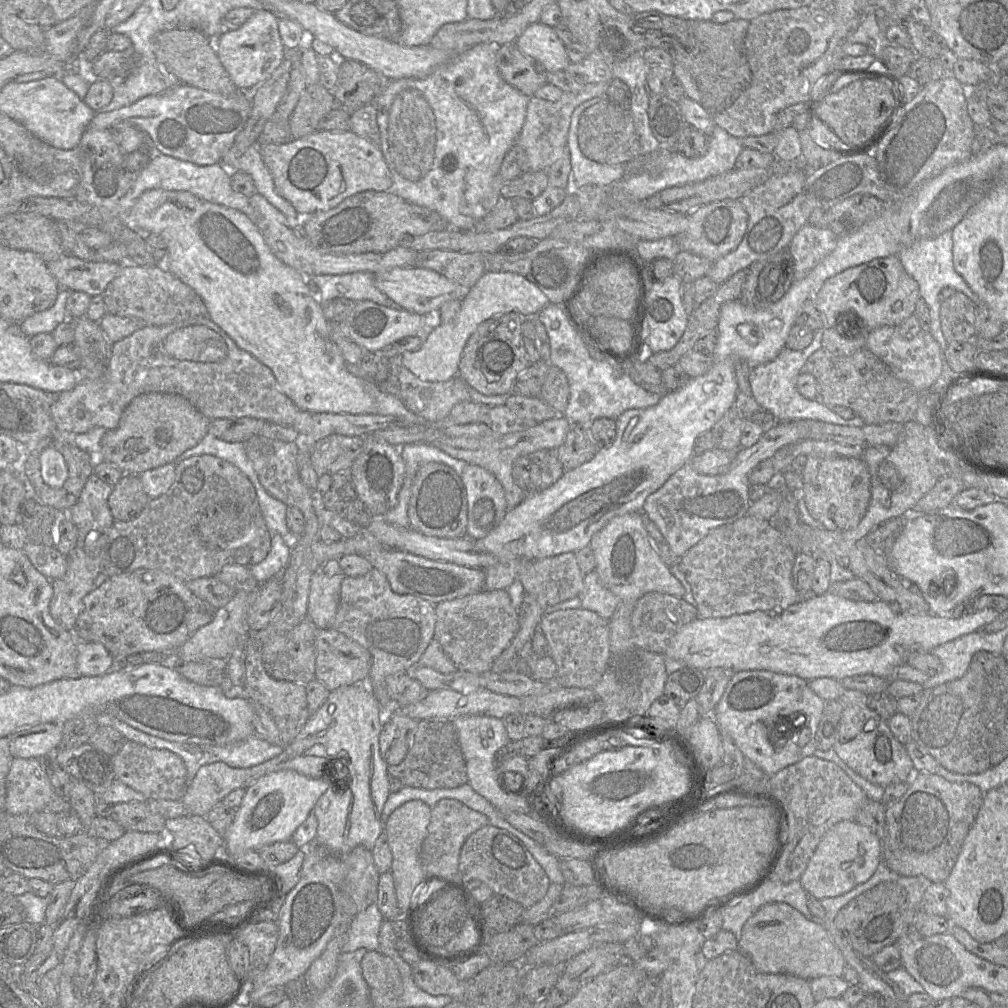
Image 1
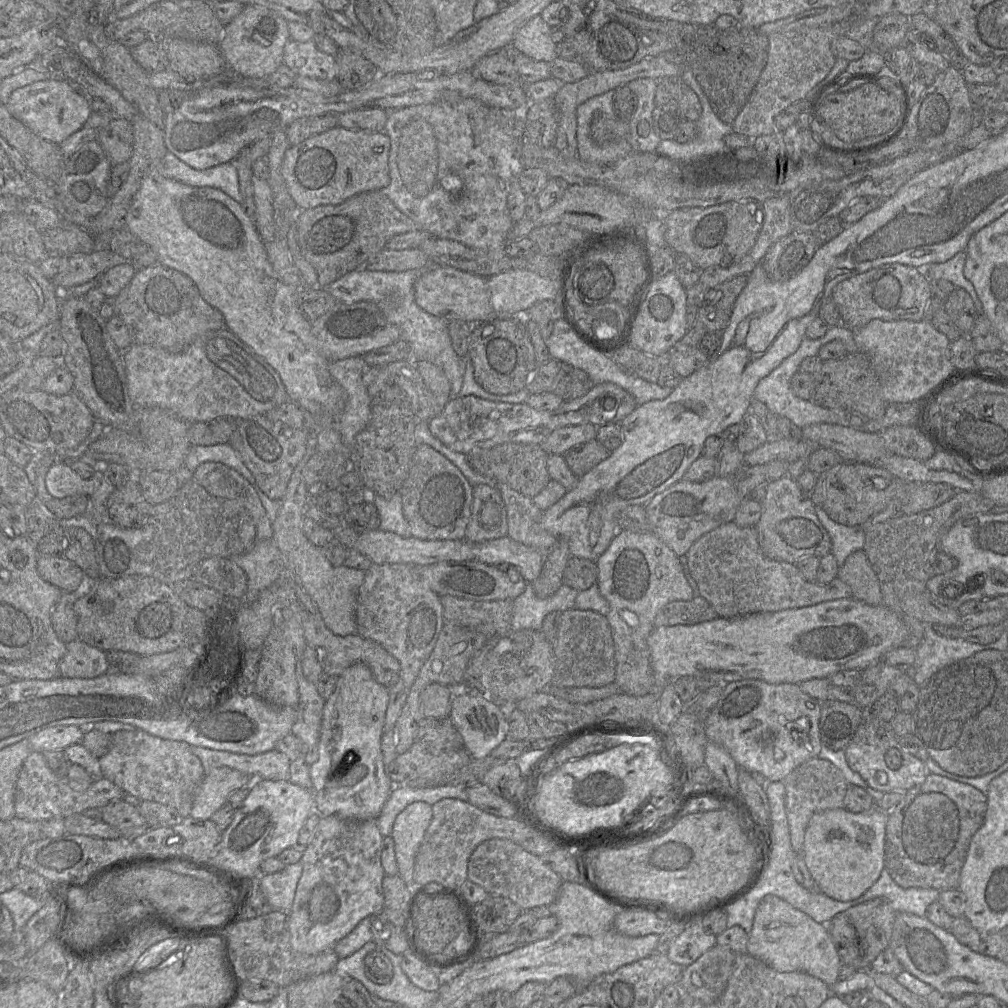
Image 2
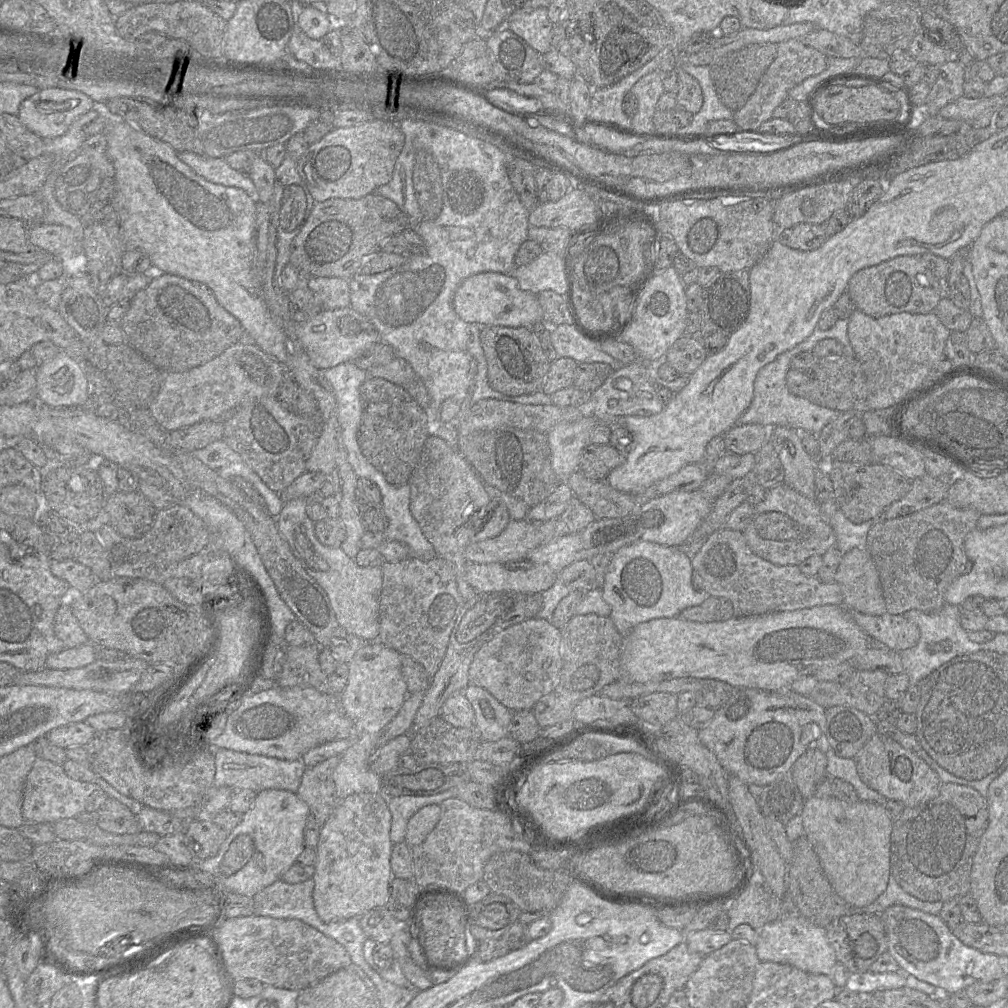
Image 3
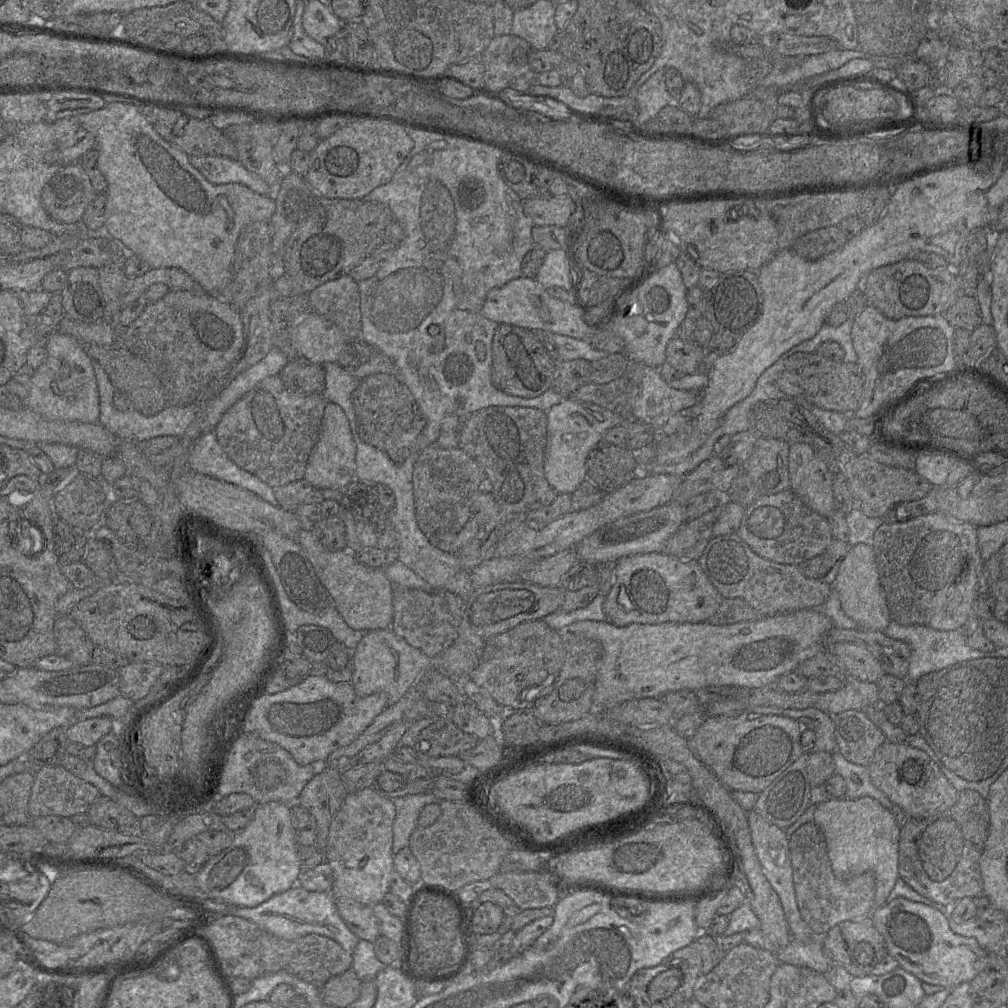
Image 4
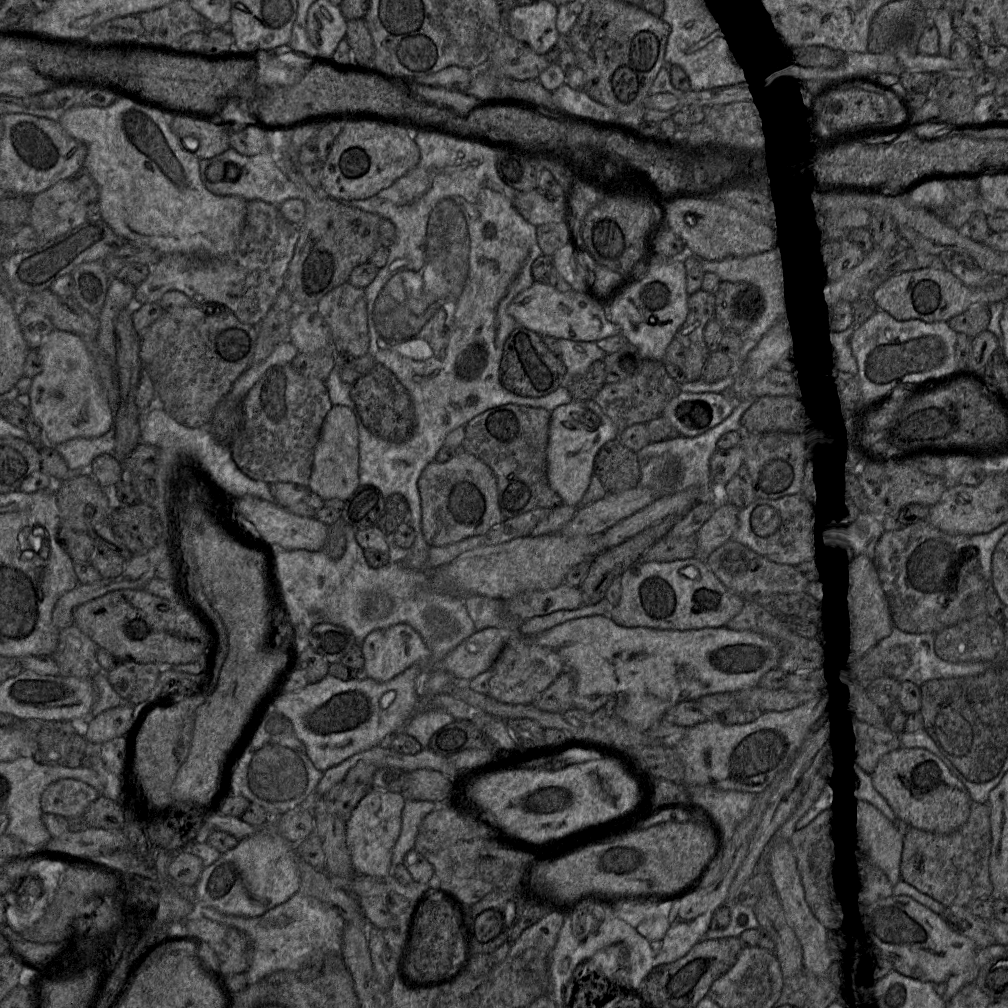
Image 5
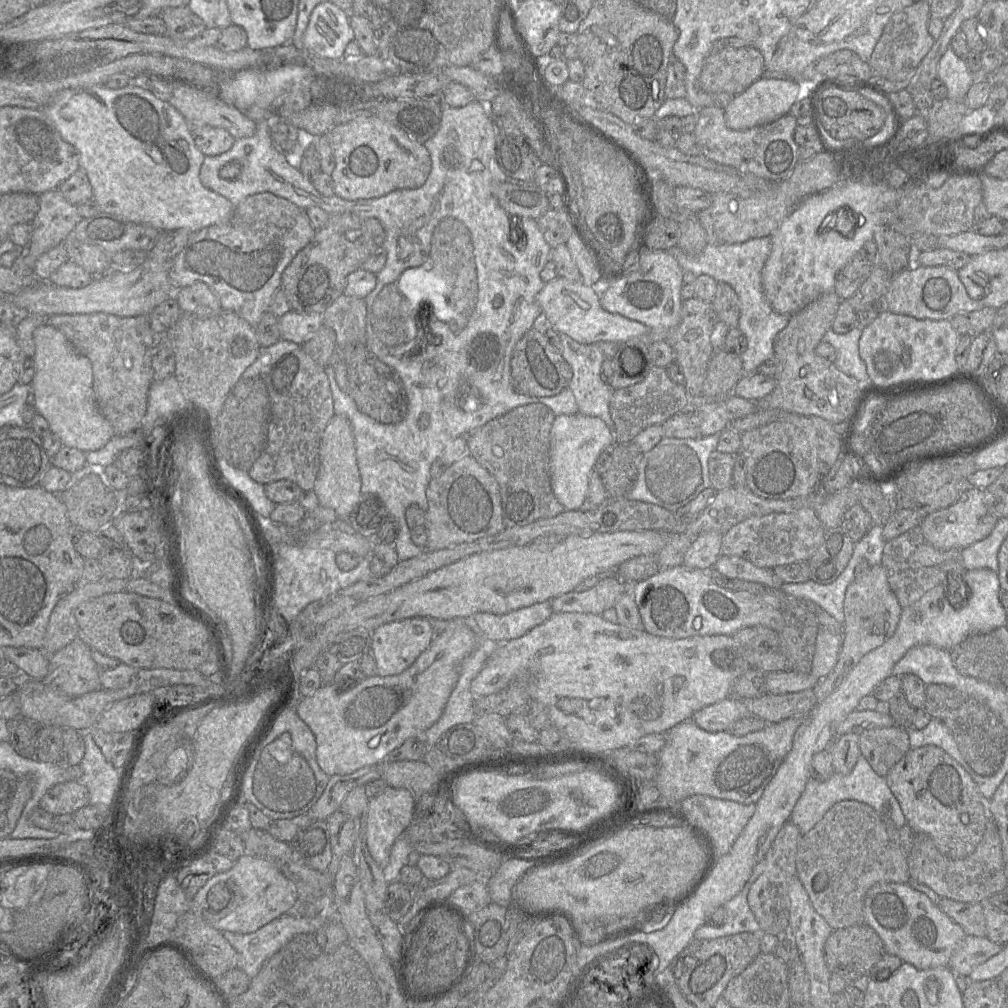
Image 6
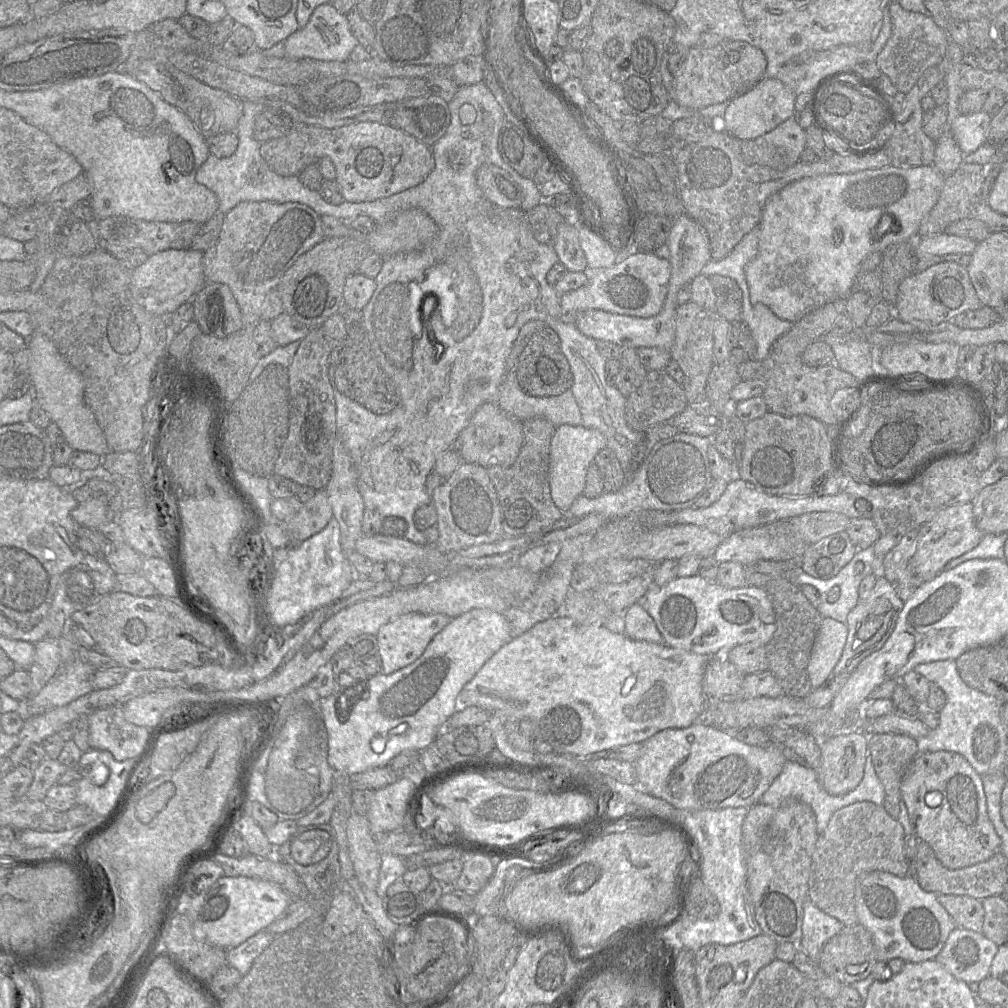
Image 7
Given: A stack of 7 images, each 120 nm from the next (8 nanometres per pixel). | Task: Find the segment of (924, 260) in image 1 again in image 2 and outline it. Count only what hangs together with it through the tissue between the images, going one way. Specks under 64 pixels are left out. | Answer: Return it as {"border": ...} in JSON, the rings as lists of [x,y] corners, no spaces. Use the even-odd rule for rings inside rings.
{"border":[[[961,251],[946,262],[924,264],[917,267],[917,269],[929,282],[930,280],[945,279],[950,281],[956,288],[966,290],[973,300],[978,315],[983,314],[984,309],[974,285],[964,276],[965,261],[966,252]]]}

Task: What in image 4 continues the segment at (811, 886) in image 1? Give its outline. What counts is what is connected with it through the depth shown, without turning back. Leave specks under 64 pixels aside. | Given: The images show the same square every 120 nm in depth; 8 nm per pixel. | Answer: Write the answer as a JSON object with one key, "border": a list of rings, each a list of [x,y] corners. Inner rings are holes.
{"border":[[[870,797],[856,800],[829,798],[816,806],[813,822],[825,838],[833,873],[838,878],[870,872],[875,878],[874,909],[886,903],[898,874],[900,827],[879,801]]]}

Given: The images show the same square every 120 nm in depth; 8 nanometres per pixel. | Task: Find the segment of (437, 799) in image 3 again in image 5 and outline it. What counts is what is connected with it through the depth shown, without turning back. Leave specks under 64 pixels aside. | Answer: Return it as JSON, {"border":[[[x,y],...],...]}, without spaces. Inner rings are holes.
{"border":[[[407,798],[404,808],[402,810],[402,825],[400,835],[392,852],[391,875],[393,872],[393,868],[403,863],[404,857],[407,854],[407,852],[414,848],[418,829],[421,822],[429,813],[431,813],[434,810],[434,808],[435,802],[433,801],[414,800]]]}

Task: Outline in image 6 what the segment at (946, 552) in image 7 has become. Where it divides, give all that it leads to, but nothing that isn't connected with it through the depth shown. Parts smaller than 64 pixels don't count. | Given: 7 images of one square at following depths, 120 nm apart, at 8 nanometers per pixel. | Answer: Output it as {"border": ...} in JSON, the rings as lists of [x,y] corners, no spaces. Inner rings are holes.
{"border":[[[971,487],[949,507],[924,515],[920,527],[925,540],[936,549],[962,550],[988,537],[998,520],[986,504],[985,490]]]}

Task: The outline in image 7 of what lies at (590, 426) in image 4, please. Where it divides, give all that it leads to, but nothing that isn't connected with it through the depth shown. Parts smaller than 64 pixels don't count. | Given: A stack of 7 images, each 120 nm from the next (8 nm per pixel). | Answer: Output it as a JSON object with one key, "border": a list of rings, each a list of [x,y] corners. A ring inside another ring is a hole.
{"border":[[[569,424],[556,428],[551,442],[549,481],[551,497],[561,511],[568,511],[575,499],[584,493],[588,469],[597,453],[605,447],[606,438],[598,430]]]}

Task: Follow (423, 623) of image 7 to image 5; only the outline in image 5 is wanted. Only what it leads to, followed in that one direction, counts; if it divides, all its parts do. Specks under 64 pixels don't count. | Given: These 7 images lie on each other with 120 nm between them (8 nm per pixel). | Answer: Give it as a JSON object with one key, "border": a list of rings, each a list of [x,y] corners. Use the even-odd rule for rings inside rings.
{"border":[[[405,623],[372,631],[362,642],[361,650],[365,659],[362,676],[367,676],[378,682],[389,681],[414,664],[430,664],[432,662],[432,652],[422,636]]]}

